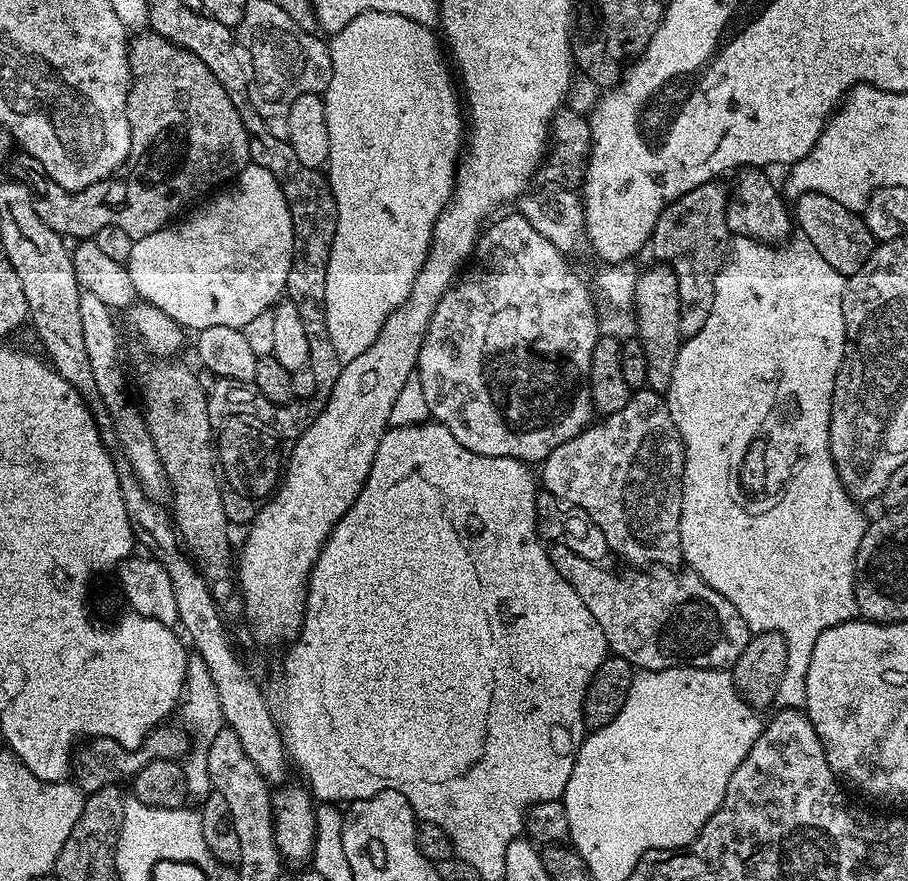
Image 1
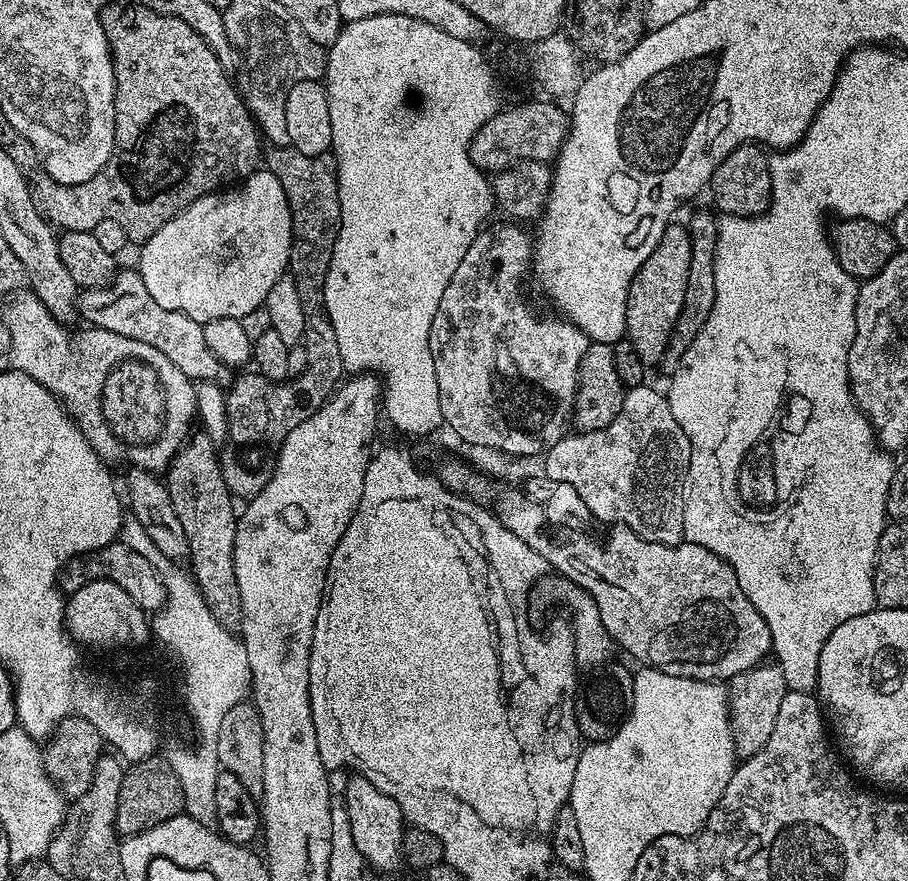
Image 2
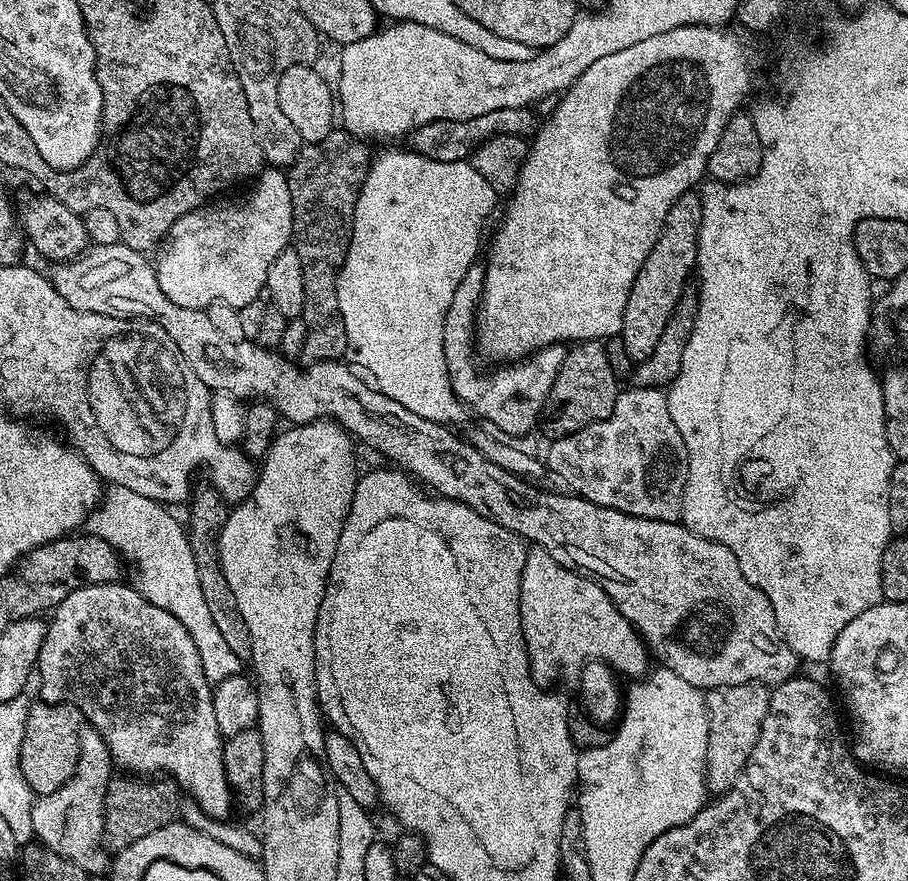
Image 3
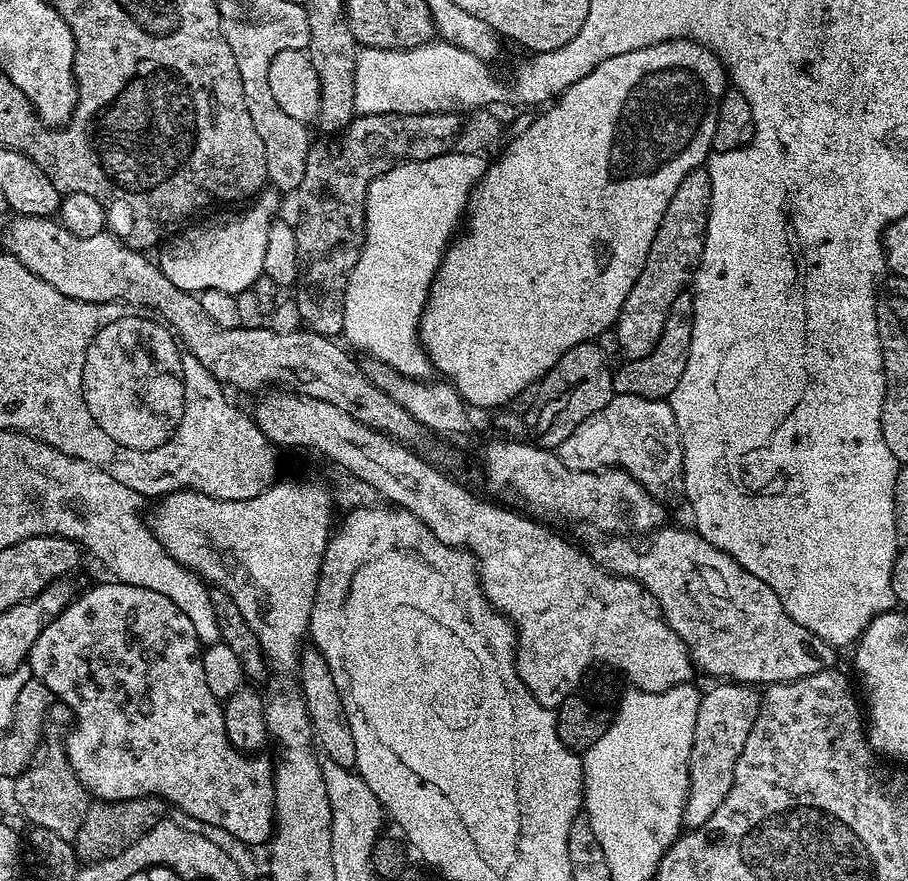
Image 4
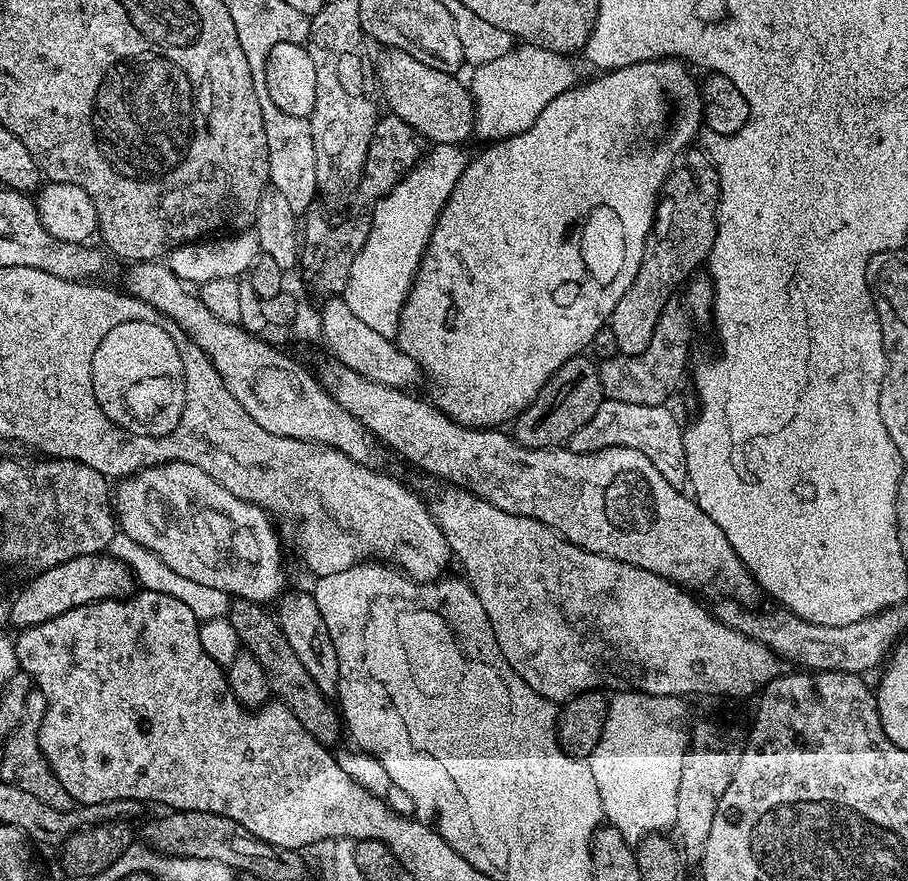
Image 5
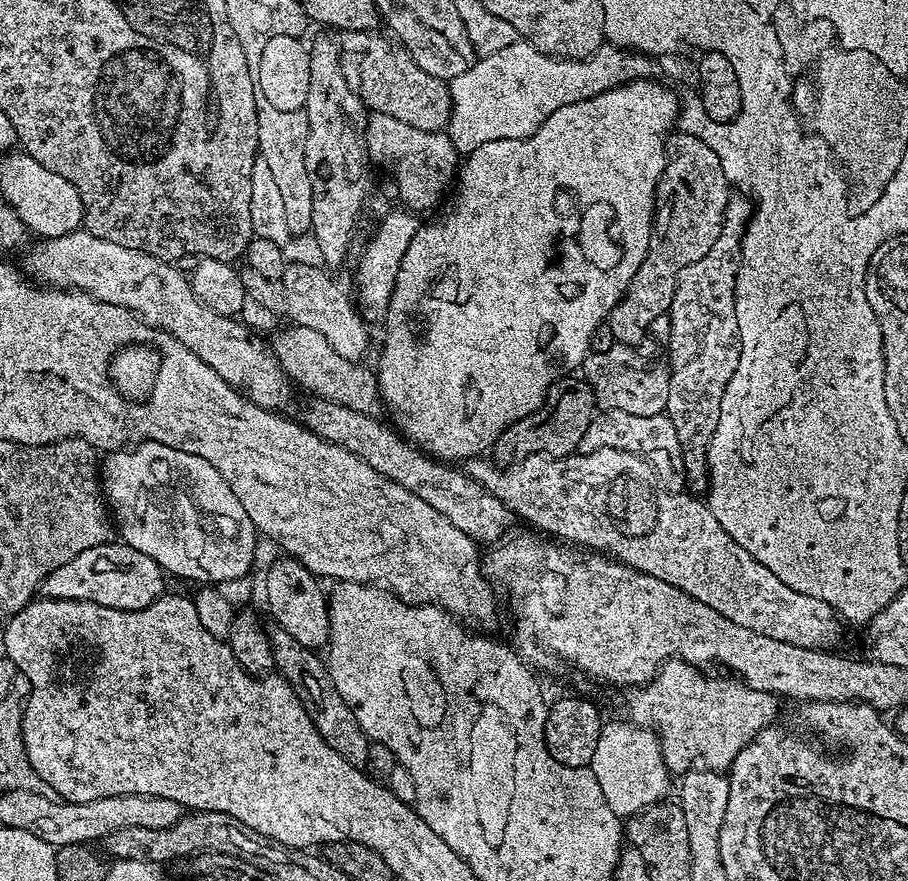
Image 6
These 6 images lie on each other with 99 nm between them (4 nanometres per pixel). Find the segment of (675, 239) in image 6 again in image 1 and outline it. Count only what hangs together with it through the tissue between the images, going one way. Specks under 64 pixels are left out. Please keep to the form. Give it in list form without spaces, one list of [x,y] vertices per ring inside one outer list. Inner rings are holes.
[[[659,262],[651,265],[636,277],[632,308],[636,312],[636,332],[640,335],[640,348],[644,351],[644,376],[648,379],[647,387],[653,392],[667,393],[668,383],[674,374],[674,362],[678,362],[678,350],[682,343],[680,335],[680,299],[678,298],[678,278],[671,268]]]

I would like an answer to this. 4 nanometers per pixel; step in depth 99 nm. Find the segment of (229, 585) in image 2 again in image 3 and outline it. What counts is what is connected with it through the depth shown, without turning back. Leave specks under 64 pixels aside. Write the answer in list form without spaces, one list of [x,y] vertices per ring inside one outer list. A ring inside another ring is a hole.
[[[204,486],[191,497],[192,513],[186,519],[188,541],[194,550],[194,562],[198,562],[198,582],[202,582],[202,595],[206,598],[206,607],[210,610],[210,618],[218,625],[222,638],[230,645],[230,650],[238,654],[241,662],[251,661],[252,639],[250,630],[238,614],[238,606],[234,602],[234,590],[230,590],[230,582],[226,582],[226,574],[222,574],[222,566],[218,558],[216,540],[220,536],[220,527],[226,522],[230,511],[229,505],[219,496],[215,488]]]

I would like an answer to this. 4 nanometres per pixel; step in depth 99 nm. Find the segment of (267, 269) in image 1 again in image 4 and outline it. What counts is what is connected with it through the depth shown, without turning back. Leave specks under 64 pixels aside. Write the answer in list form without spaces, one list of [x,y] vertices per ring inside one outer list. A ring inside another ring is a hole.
[[[265,190],[248,206],[253,208],[248,208],[245,212],[232,212],[229,216],[204,220],[201,224],[189,223],[183,229],[185,232],[169,248],[159,249],[160,269],[166,274],[166,278],[170,278],[170,282],[174,282],[174,286],[178,286],[178,290],[193,294],[206,290],[226,290],[233,294],[249,291],[256,279],[264,275],[266,244],[270,242],[280,199],[282,196],[279,191]]]

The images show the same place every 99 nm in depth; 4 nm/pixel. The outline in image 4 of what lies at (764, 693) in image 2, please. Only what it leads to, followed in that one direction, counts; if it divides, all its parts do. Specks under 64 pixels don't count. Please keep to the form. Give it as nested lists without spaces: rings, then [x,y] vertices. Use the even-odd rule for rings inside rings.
[[[716,682],[709,692],[700,697],[698,722],[694,722],[694,746],[688,763],[688,797],[684,803],[685,829],[691,830],[705,824],[714,810],[726,802],[730,786],[734,782],[734,766],[738,766],[738,754],[750,738],[754,718],[758,718],[761,693],[755,687],[735,682]]]

